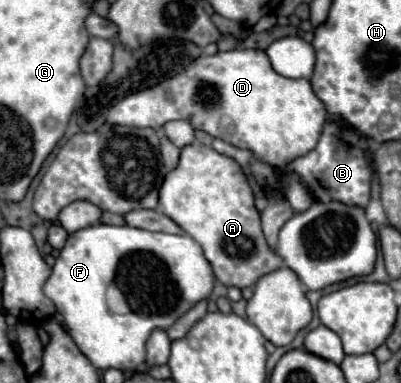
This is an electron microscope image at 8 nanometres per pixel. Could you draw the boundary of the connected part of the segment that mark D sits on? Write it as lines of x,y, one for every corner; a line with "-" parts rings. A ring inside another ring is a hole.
234,49
234,51
218,51
216,55
200,55
196,61
192,61
192,63
190,63
182,73
178,73
176,77
172,77
172,79
168,79
168,81
162,81
160,85
156,85
156,87
152,87
152,89
144,89
144,91
140,91
140,93
134,93
134,95
124,97
124,99
118,101
114,107
110,107
110,111
108,111
108,115
106,115
106,123
110,123
110,125
152,127
152,129
160,129
164,123
174,121
174,119
184,119
184,121
190,119
192,125
200,125
200,127
196,127
196,129
202,129
202,131
210,133
212,137
220,137
220,139
232,143
232,145
238,147
238,149
248,149
256,159
260,159
260,161
264,161
264,163
268,163
268,165
272,165
272,167
286,167
288,163
292,163
294,159
306,155
308,151
312,151
312,149
316,147
316,143
318,143
318,139
320,139
320,133
322,133
322,127
324,127
324,123
326,123
326,119
328,119
328,113
326,113
324,103
314,95
314,89
312,89
312,85
310,85
308,79
288,79
288,77
282,77
280,73
276,73
276,71
272,69
270,59
268,59
268,55
266,55
264,51
258,51
258,49
236,51
236,49

